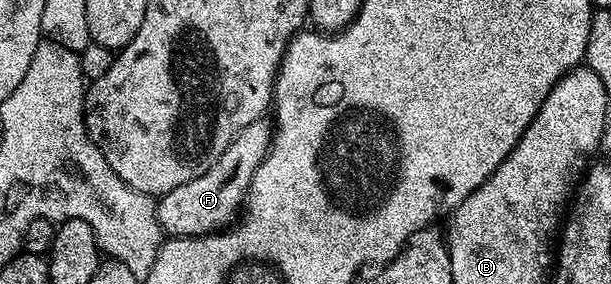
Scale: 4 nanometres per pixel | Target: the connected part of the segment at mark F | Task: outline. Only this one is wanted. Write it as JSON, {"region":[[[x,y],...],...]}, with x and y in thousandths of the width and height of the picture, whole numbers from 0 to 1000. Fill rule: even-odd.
{"region":[[[440,423],[406,433],[399,461],[376,493],[367,546],[360,546],[360,560],[354,560],[354,574],[347,574],[347,588],[340,588],[334,616],[321,616],[314,644],[300,644],[296,658],[257,697],[259,782],[267,824],[273,838],[334,835],[385,789],[399,722],[399,616],[412,613],[419,588],[426,588],[442,525],[444,493],[445,440]]]}

